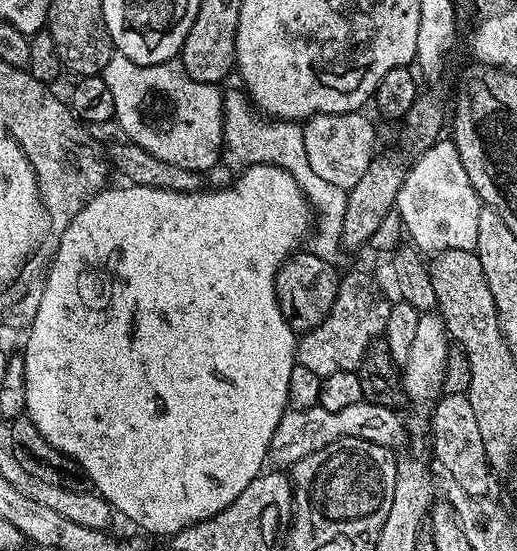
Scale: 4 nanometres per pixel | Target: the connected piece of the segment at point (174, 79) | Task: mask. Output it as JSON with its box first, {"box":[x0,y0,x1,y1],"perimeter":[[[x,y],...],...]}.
{"box":[102,52,224,174],"perimeter":[[[115,52],[102,72],[110,95],[114,95],[115,124],[120,124],[123,135],[129,142],[145,149],[153,157],[172,163],[176,167],[192,169],[203,174],[204,169],[212,169],[221,164],[224,148],[224,96],[217,86],[198,83],[190,79],[184,70],[175,64],[139,65]]]}

